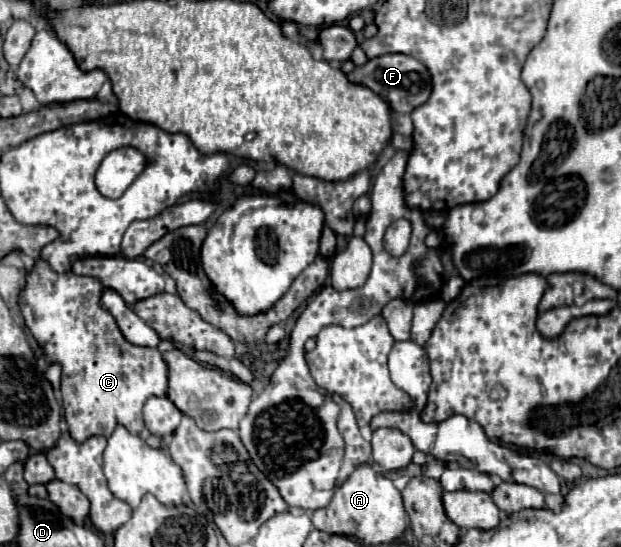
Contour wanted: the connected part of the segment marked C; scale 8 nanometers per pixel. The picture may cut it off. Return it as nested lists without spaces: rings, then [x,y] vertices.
[[[37,261],[33,273],[27,277],[27,287],[23,289],[19,301],[25,325],[29,327],[37,343],[45,349],[49,363],[59,363],[63,369],[63,409],[69,433],[75,441],[85,441],[93,435],[109,437],[117,425],[125,425],[131,433],[141,433],[141,429],[145,427],[141,413],[143,403],[151,395],[163,397],[167,393],[167,365],[163,365],[159,349],[131,345],[117,329],[113,317],[105,313],[105,309],[101,309],[101,291],[103,285],[93,277],[79,277],[75,273],[53,273],[47,261]]]

